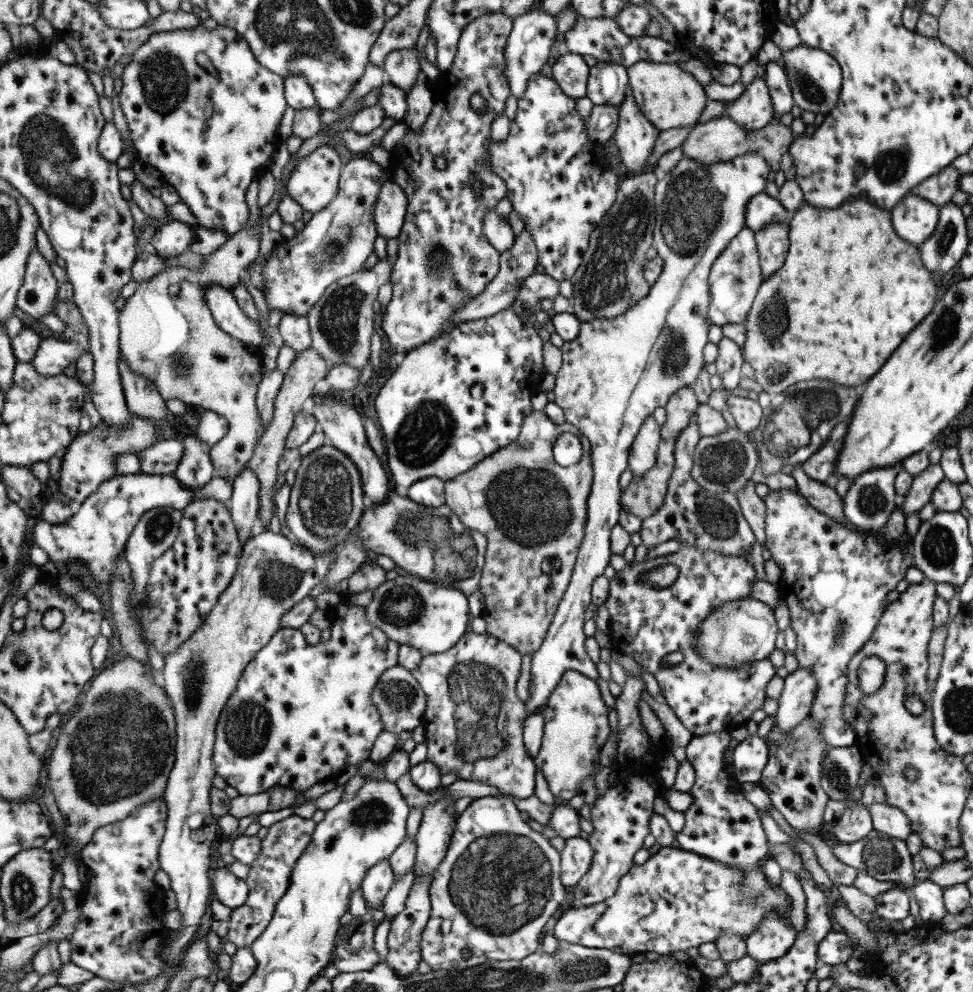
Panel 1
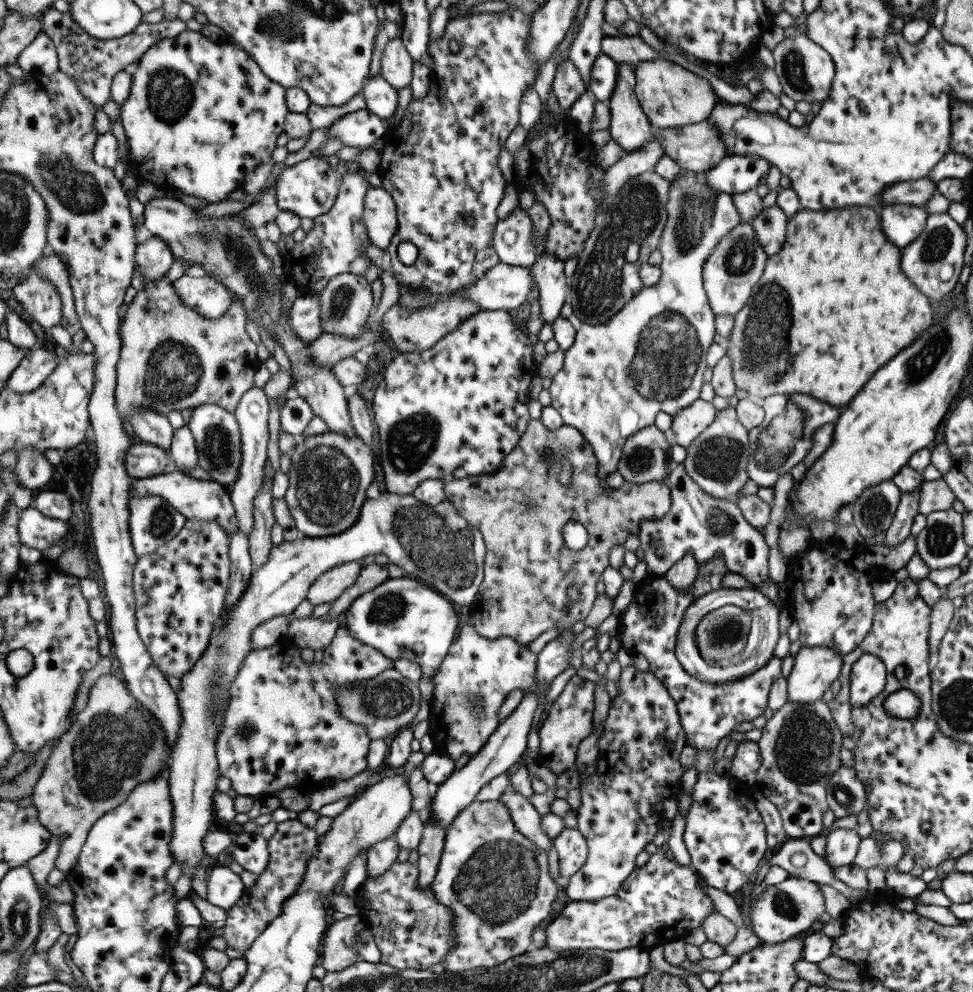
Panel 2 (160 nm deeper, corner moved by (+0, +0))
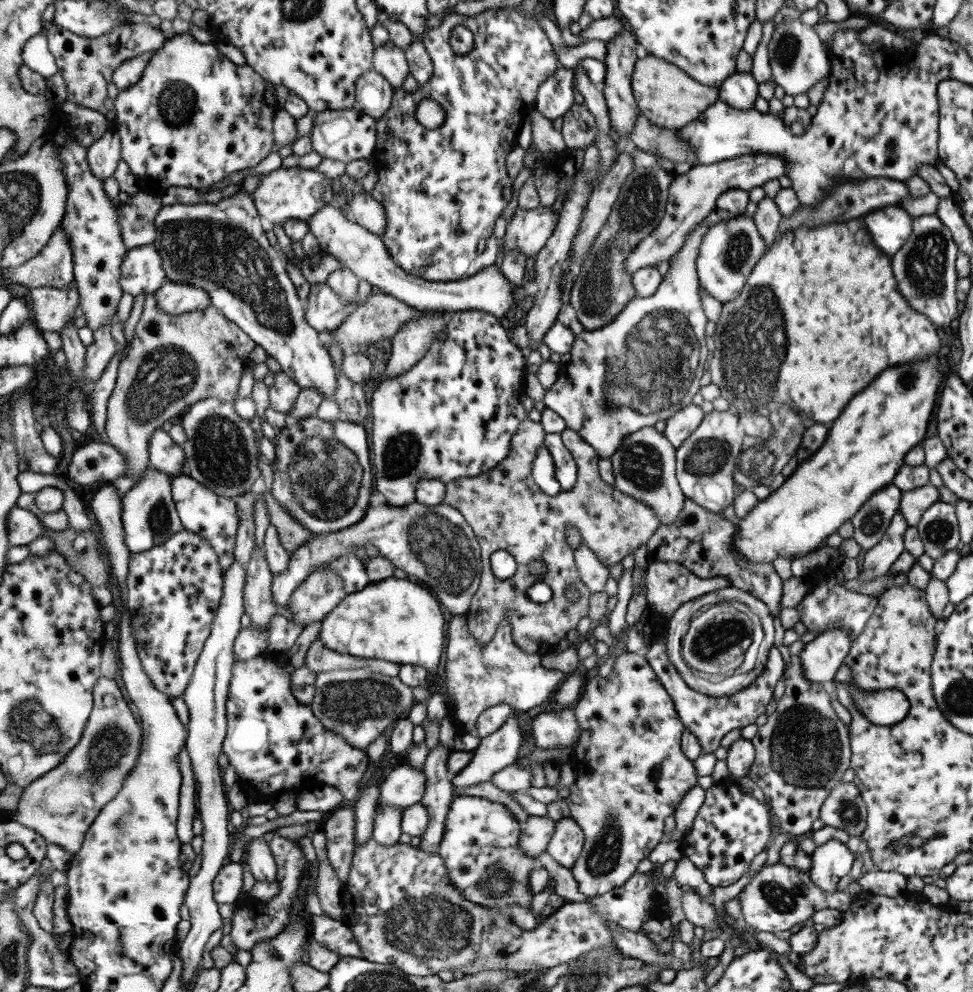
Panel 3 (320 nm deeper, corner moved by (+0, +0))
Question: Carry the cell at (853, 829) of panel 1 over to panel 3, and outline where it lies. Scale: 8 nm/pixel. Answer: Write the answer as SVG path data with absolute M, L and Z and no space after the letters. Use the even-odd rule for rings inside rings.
M836 838L814 848L810 854L810 869L806 872L810 881L824 892L836 891L839 878L843 878L854 860L849 849Z

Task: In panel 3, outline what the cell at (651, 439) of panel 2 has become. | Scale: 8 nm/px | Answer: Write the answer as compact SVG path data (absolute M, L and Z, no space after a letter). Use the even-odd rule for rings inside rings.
M644 426L623 438L617 450L608 458L612 466L613 486L642 502L653 511L659 525L671 524L677 518L684 501L679 488L675 470L675 451L673 445L651 426Z

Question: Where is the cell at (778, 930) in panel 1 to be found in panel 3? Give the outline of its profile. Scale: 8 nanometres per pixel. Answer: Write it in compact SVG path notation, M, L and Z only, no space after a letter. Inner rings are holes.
M779 861L761 867L743 886L737 895L741 918L752 932L764 933L781 932L781 930L794 930L801 927L813 912L832 908L843 912L850 906L851 898L844 891L835 891L829 894L817 888L805 872L796 868L785 866Z

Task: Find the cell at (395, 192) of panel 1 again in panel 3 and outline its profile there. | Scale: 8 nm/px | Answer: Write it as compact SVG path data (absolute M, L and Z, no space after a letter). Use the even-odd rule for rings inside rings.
M372 192L355 195L349 205L349 214L352 219L364 226L367 230L380 237L388 227L387 211L385 207L373 197Z

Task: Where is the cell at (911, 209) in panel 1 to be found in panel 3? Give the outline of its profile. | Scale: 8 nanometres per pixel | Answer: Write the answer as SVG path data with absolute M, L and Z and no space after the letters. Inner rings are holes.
M891 205L866 213L862 221L873 244L890 256L911 234L912 218L903 209Z

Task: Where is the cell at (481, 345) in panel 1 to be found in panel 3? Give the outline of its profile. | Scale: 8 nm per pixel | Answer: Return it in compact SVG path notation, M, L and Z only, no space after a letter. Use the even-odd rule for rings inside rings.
M457 311L451 314L449 324L439 340L435 342L428 353L411 370L404 372L397 378L389 380L382 379L379 387L375 390L370 400L370 421L373 449L373 464L375 464L376 490L386 497L386 503L397 507L408 506L416 501L416 490L418 484L425 479L439 479L446 484L461 477L474 477L492 468L500 462L505 461L512 451L512 438L527 419L527 409L523 399L527 395L525 388L525 375L527 372L527 353L517 348L509 338L509 332L501 326L501 322L493 313L484 311Z

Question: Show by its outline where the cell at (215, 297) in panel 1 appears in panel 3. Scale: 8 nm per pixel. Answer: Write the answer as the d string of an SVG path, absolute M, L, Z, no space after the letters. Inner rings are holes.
M166 280L155 293L159 306L169 314L206 314L212 304L206 290Z

